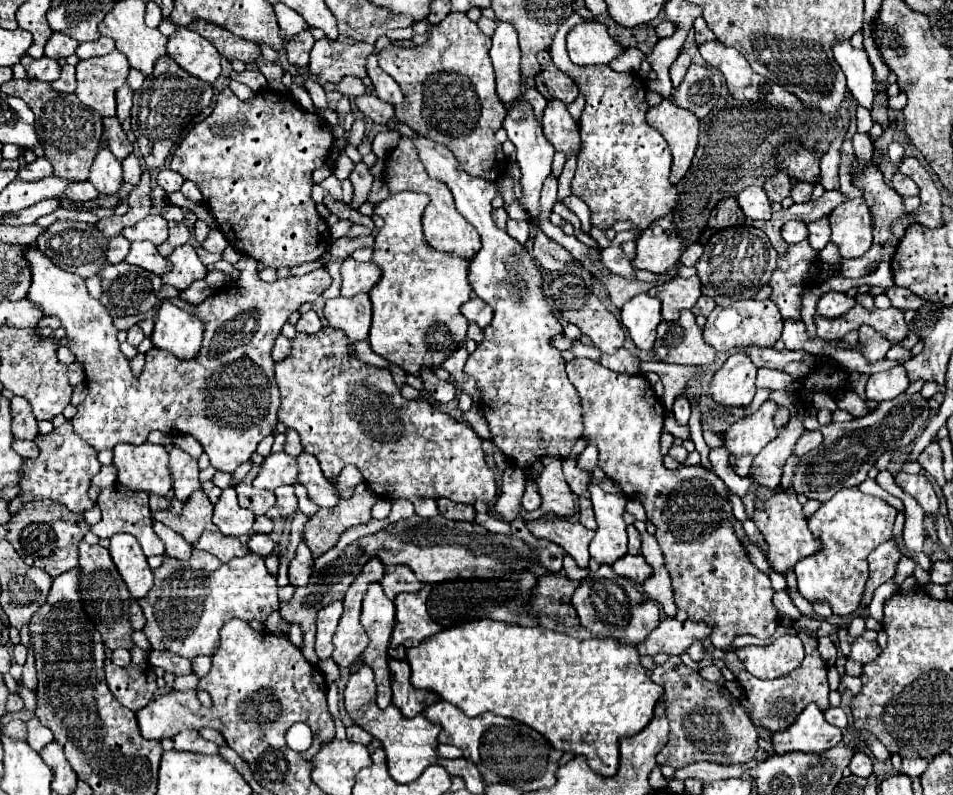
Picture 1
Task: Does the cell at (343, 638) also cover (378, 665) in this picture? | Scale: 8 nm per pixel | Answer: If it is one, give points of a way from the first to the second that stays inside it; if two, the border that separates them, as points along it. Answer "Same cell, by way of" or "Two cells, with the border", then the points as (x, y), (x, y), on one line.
Two cells, with the border (361, 660), (363, 652), (365, 652), (366, 647), (369, 645), (369, 637), (360, 621), (362, 599), (368, 590), (368, 585), (371, 582), (379, 582)

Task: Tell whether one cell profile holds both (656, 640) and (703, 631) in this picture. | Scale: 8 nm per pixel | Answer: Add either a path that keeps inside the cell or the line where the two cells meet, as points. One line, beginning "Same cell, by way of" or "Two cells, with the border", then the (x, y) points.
Same cell, by way of (680, 634)

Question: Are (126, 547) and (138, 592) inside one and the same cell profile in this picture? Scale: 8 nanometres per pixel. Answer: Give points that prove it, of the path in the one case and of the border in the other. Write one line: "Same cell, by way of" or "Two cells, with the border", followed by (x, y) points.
Same cell, by way of (133, 569)

